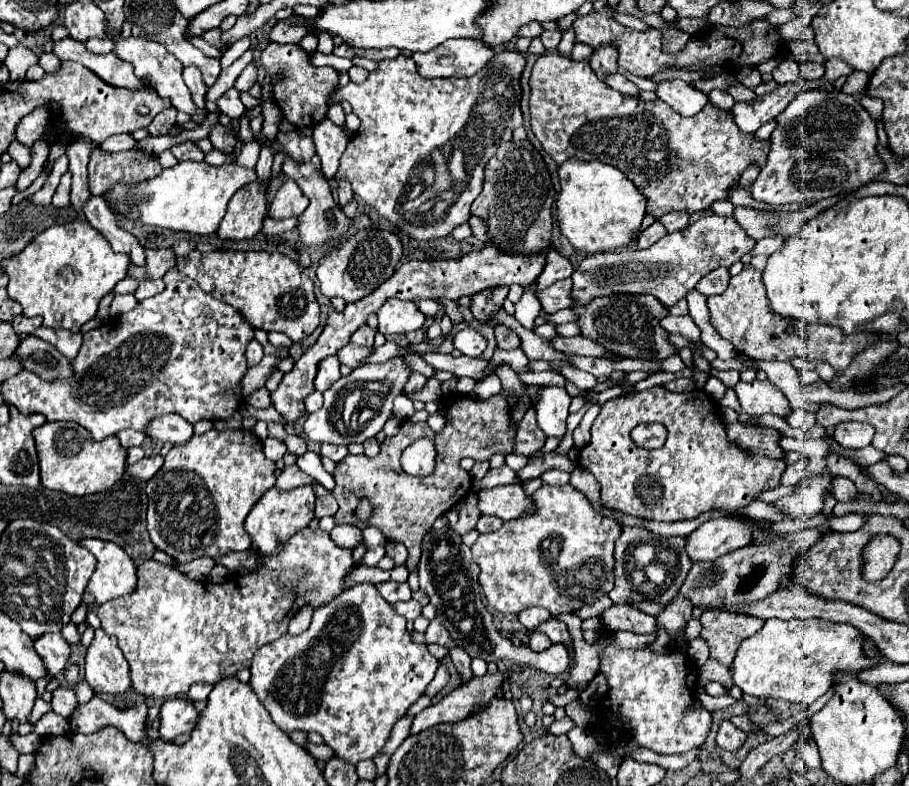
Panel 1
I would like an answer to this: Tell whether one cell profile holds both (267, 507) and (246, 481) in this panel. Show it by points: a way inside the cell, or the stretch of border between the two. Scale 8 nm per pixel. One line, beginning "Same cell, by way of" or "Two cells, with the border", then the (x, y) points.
Two cells, with the border (251, 548), (251, 538), (244, 528), (245, 519), (251, 512), (251, 509), (261, 500), (261, 497), (275, 486)

